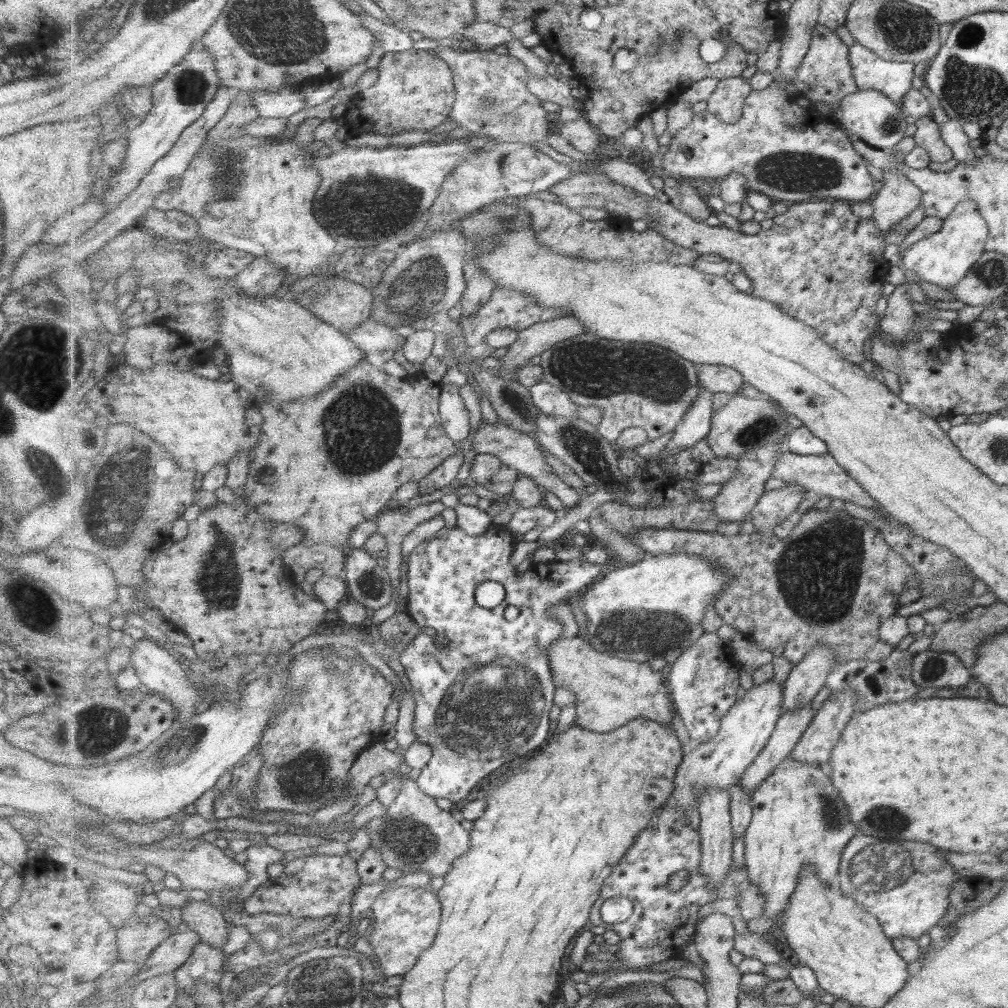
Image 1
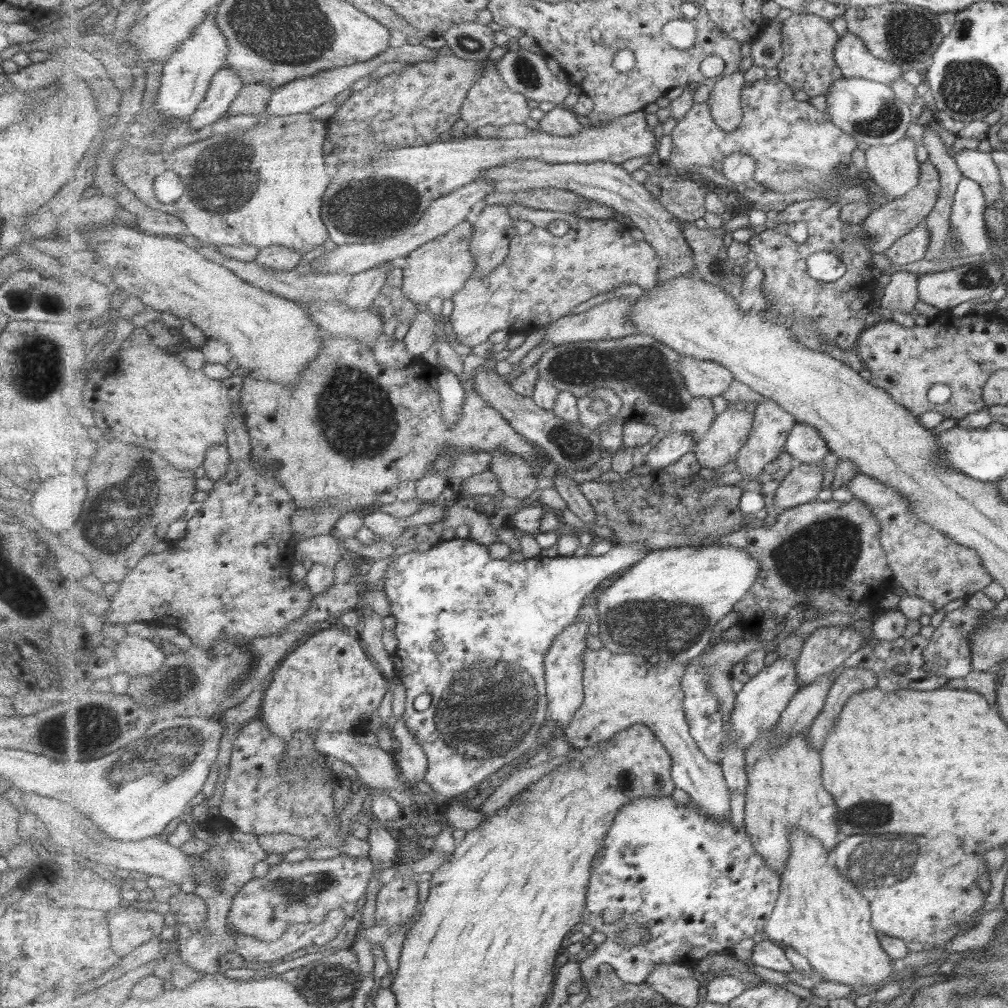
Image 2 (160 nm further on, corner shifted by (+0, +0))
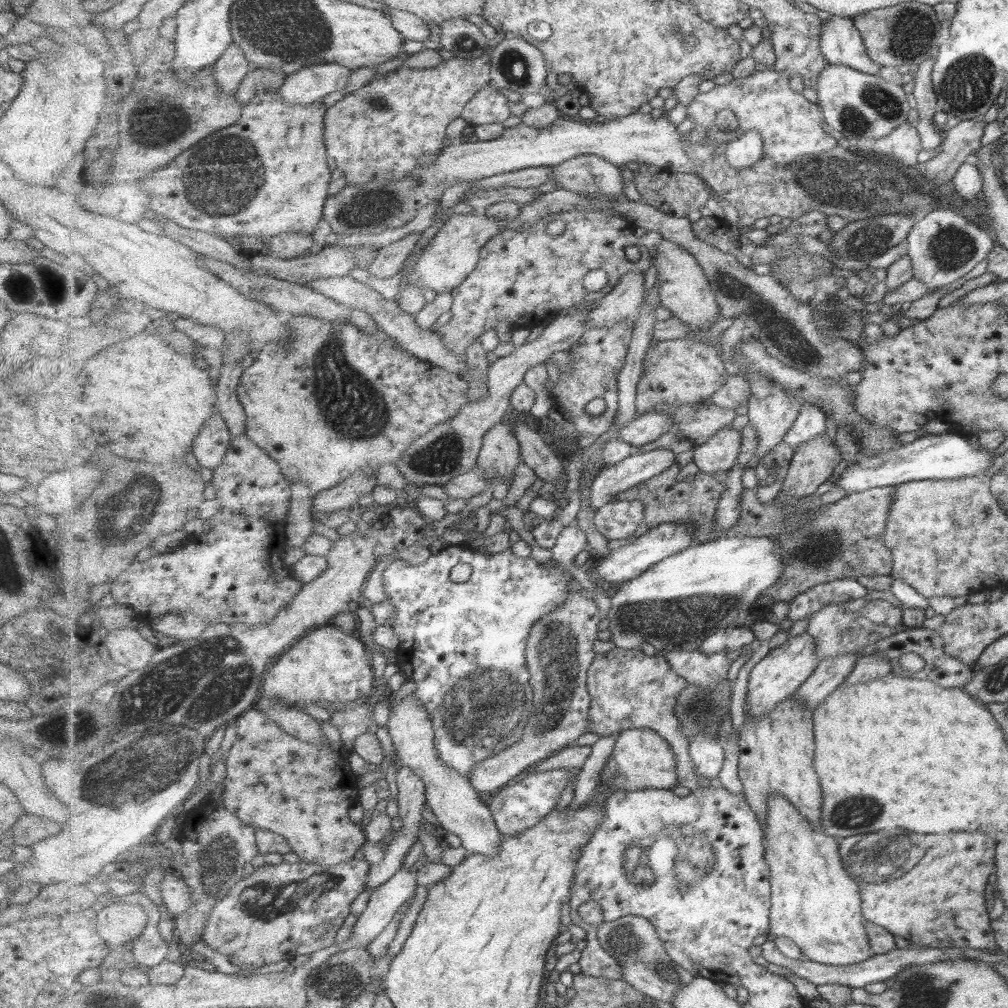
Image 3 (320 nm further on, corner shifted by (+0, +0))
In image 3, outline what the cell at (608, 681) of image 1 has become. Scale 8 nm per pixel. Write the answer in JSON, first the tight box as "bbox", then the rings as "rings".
{"bbox":[588,646,718,792],"rings":[[[617,646],[606,654],[596,654],[588,673],[588,690],[592,696],[592,725],[588,732],[599,737],[616,737],[628,729],[655,730],[671,743],[676,754],[679,785],[691,792],[701,788],[715,788],[718,781],[702,778],[696,771],[689,750],[691,739],[685,735],[681,720],[676,715],[677,700],[681,690],[687,686],[689,682],[673,671],[672,664],[663,654],[647,656],[639,648],[627,650]]]}

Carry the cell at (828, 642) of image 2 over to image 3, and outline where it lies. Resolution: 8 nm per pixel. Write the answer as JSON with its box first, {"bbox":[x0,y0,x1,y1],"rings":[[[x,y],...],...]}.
{"bbox":[807,603,904,662],"rings":[[[831,603],[811,615],[807,631],[817,643],[817,662],[823,662],[825,659],[839,658],[845,654],[855,654],[867,644],[878,642],[904,629],[903,624],[893,629],[873,624],[862,617],[858,611],[845,610],[843,603]]]}

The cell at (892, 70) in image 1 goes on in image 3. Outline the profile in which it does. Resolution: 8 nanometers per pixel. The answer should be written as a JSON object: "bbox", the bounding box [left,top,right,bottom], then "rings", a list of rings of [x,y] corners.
{"bbox":[821,14,880,74],"rings":[[[831,14],[825,20],[821,50],[833,64],[853,67],[865,74],[877,74],[880,65],[867,55],[863,39],[852,18]]]}

